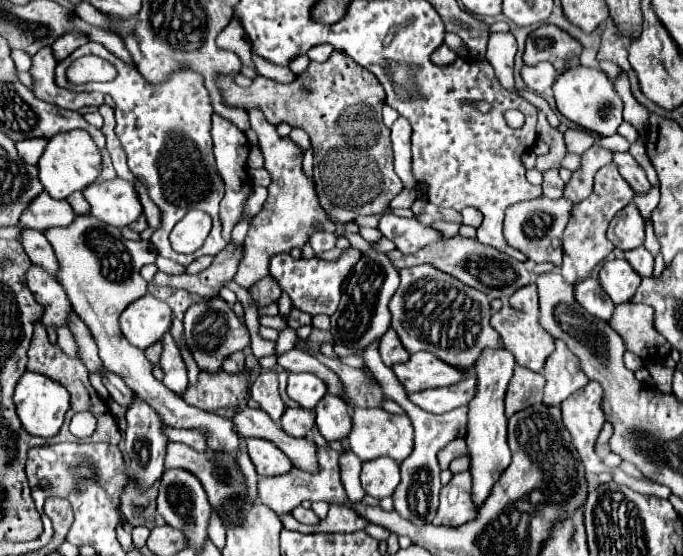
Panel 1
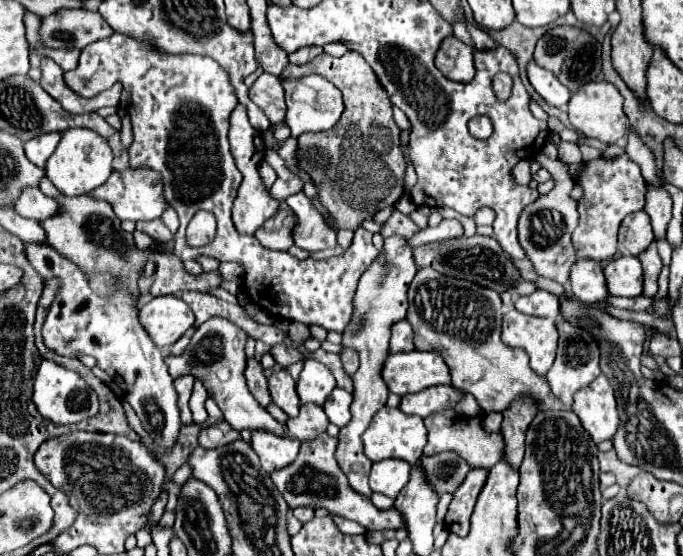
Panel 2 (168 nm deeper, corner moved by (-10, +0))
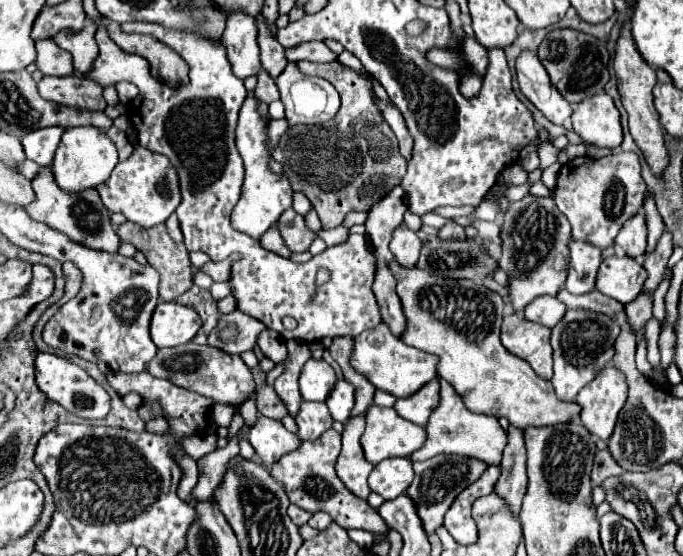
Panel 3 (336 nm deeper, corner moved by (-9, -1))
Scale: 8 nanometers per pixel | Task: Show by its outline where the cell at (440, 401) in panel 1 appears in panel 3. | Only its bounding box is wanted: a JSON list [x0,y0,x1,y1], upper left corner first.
[394,380,438,426]

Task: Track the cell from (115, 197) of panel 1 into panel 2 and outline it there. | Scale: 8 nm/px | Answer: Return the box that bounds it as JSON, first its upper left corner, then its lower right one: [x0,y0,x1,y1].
[89,167,167,223]

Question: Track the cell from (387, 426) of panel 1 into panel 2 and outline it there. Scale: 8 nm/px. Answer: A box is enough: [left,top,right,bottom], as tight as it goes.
[363,407,427,465]

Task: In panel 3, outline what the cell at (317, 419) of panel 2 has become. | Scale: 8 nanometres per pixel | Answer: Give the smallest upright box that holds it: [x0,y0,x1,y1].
[298,402,332,440]

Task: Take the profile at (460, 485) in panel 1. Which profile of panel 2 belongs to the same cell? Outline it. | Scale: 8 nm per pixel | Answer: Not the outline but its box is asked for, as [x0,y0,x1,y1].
[445,469,487,537]

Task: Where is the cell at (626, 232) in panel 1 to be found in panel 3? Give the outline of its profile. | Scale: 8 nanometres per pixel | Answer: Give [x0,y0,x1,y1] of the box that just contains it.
[616,214,646,258]

